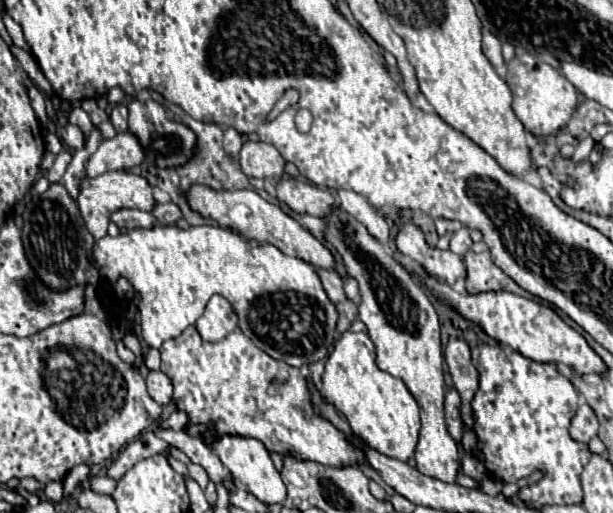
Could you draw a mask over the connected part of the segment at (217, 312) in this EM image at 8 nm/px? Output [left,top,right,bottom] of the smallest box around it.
[195,295,237,343]

